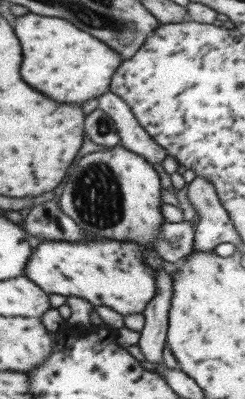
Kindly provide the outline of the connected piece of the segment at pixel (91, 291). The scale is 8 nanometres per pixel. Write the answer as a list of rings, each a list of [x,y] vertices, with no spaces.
[[[99,236],[82,243],[42,241],[32,249],[23,275],[47,293],[80,297],[93,307],[104,305],[121,316],[142,313],[156,291],[154,271],[141,259],[145,252],[142,245],[132,241]]]

